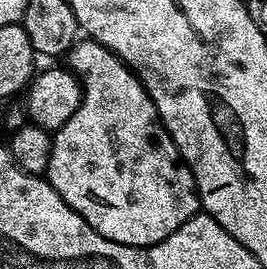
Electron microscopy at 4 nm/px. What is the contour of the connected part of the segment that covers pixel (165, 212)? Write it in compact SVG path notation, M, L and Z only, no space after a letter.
M84 37L68 52L66 63L82 80L82 94L74 117L52 136L50 165L46 172L48 184L102 237L127 247L153 247L201 210L196 178L160 122L160 114L147 89L114 52Z

